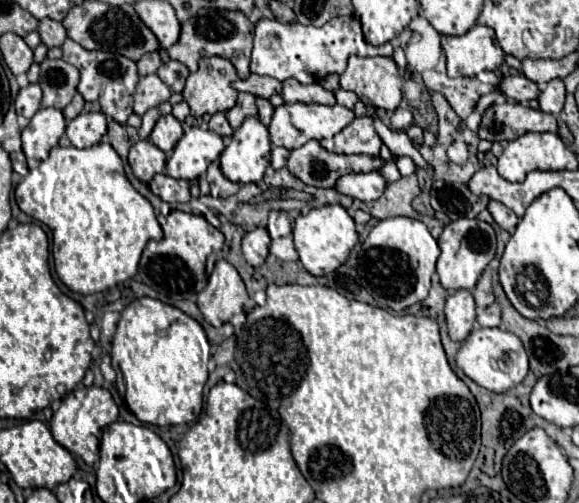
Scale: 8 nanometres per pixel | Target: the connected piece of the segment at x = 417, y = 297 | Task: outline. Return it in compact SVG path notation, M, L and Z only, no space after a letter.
M397 216L381 220L369 232L367 240L361 246L359 264L365 270L365 278L373 298L381 306L401 312L427 298L437 258L439 258L439 246L437 240L427 230L427 226L419 220Z

